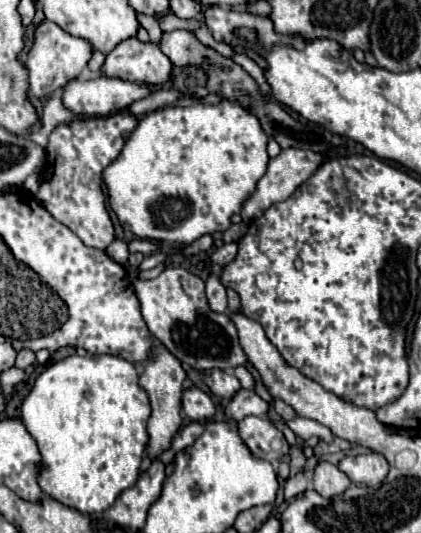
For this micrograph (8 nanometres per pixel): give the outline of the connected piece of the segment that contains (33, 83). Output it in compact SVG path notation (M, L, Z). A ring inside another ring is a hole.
M50 20L42 22L36 28L32 50L26 54L24 60L24 66L28 70L28 96L38 100L48 98L54 90L60 90L62 86L66 86L66 82L78 78L86 70L90 56L92 56L92 46L86 40L64 32L58 24Z

